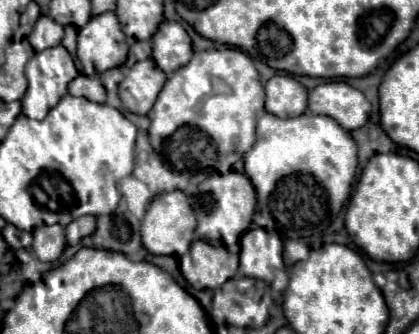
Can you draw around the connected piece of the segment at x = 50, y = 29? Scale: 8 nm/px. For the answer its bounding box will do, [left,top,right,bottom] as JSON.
[28,16,64,52]

